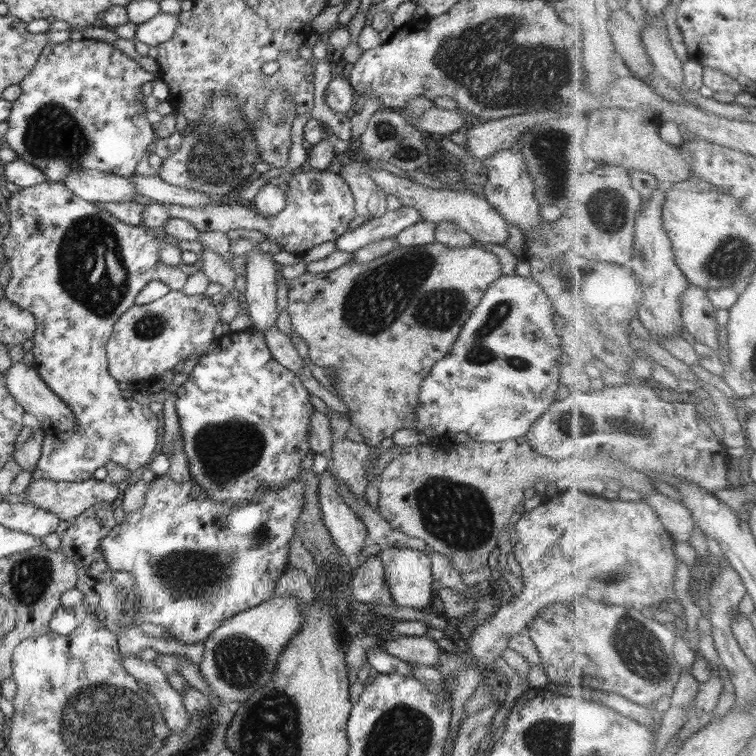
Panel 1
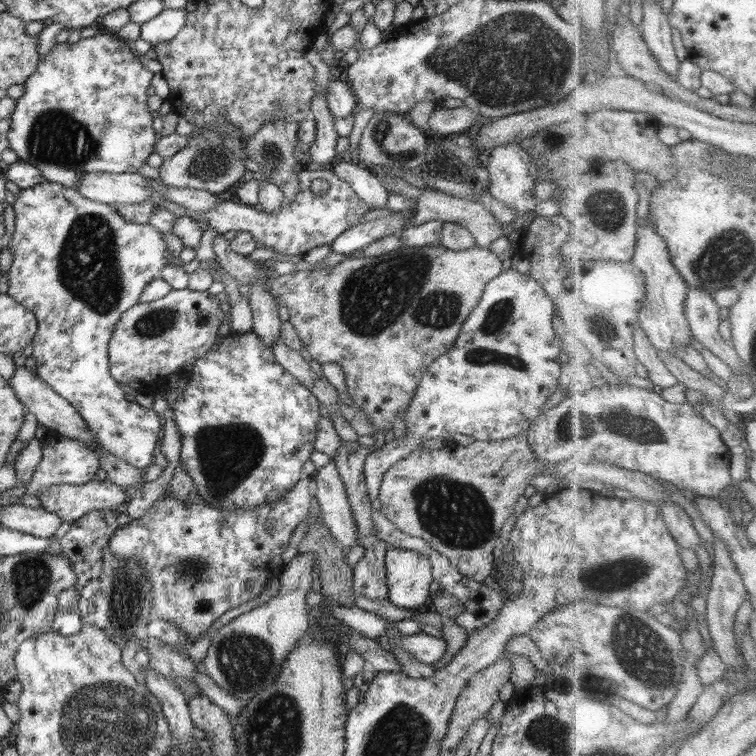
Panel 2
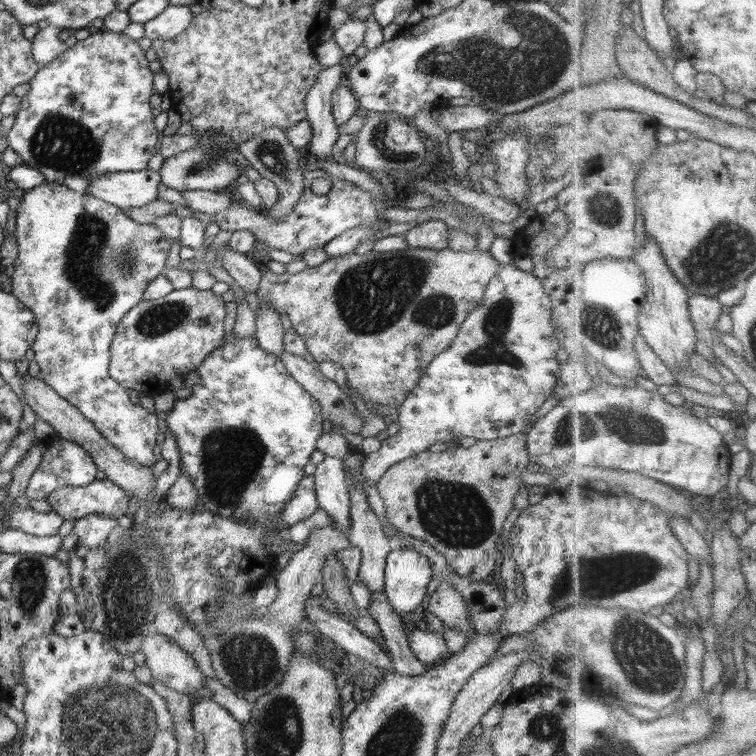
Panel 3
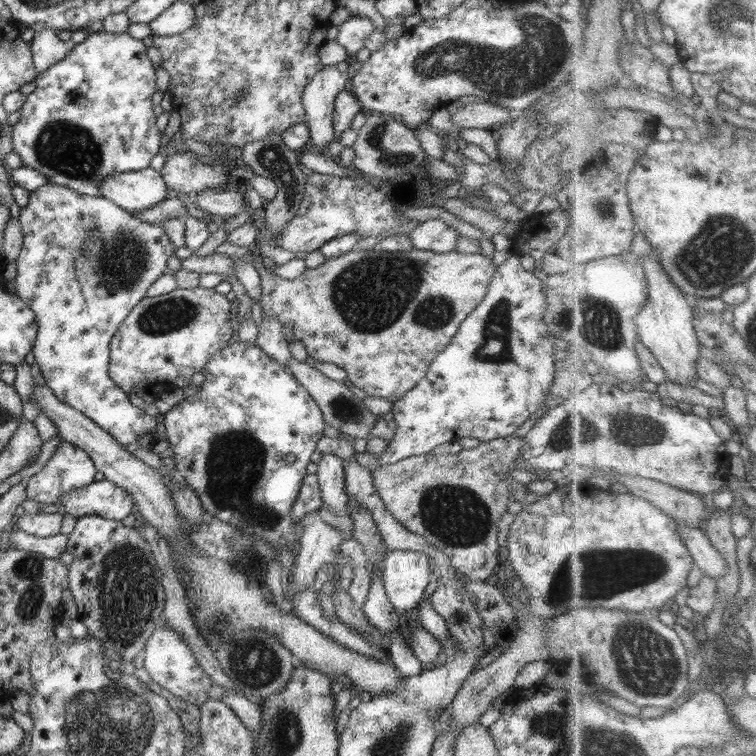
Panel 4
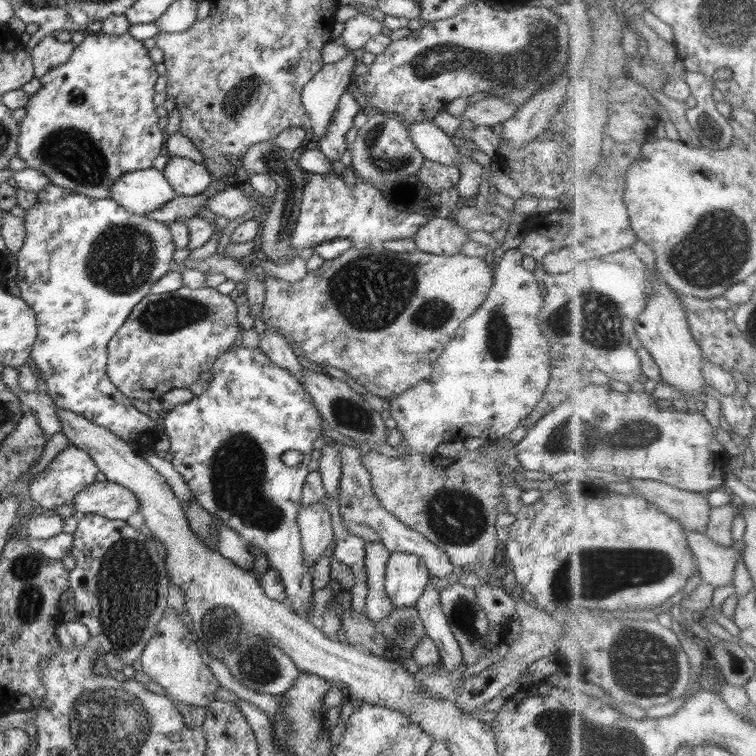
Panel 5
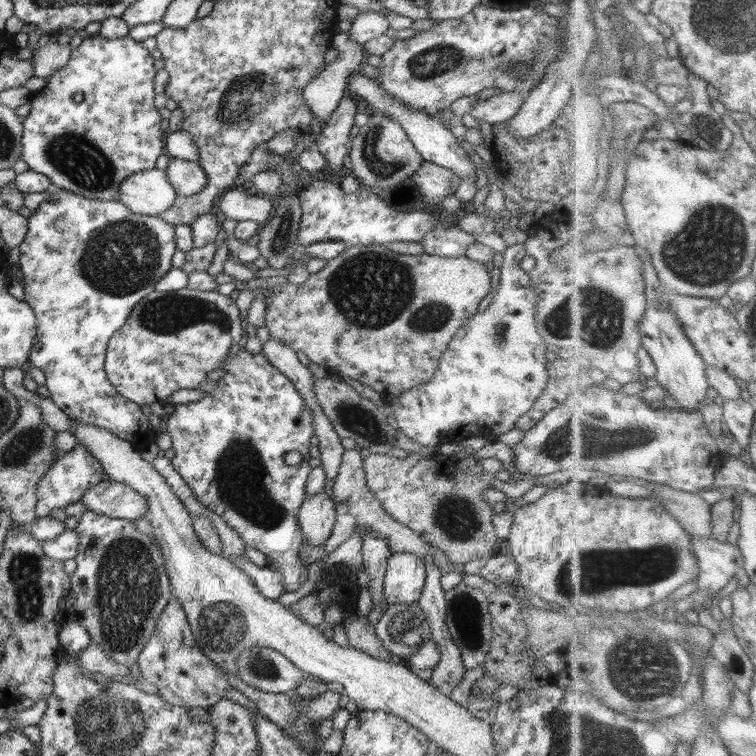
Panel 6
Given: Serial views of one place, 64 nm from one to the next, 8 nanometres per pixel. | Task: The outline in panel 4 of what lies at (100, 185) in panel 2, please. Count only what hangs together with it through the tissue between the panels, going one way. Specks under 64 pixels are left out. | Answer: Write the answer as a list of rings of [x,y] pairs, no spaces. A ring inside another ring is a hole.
[[[150,167],[106,177],[99,186],[99,197],[114,202],[126,211],[144,211],[166,200],[167,190],[161,172]]]

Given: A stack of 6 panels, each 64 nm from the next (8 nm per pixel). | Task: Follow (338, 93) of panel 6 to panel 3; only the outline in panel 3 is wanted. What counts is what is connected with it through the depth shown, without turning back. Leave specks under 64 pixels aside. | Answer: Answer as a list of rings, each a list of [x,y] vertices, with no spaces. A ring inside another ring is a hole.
[[[345,63],[336,67],[322,68],[314,86],[308,90],[304,98],[306,119],[311,123],[313,136],[309,143],[309,153],[312,157],[321,160],[330,160],[332,149],[339,138],[339,126],[332,115],[330,99],[338,85],[346,83]]]

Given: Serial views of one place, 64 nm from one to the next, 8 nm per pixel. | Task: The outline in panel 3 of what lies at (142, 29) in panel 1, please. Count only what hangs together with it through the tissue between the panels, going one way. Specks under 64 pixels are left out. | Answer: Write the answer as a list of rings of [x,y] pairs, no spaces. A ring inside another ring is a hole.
[[[171,5],[162,14],[144,23],[144,38],[172,40],[192,23],[192,11],[188,5]]]

